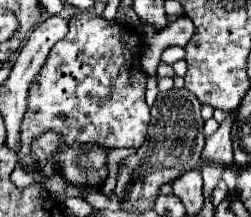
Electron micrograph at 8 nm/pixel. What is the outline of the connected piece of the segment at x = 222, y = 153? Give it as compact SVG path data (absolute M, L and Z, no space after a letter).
M235 112L227 114L227 120L219 126L219 130L207 138L203 148L201 162L219 162L225 170L233 164L233 148L231 148L231 126L233 126Z

